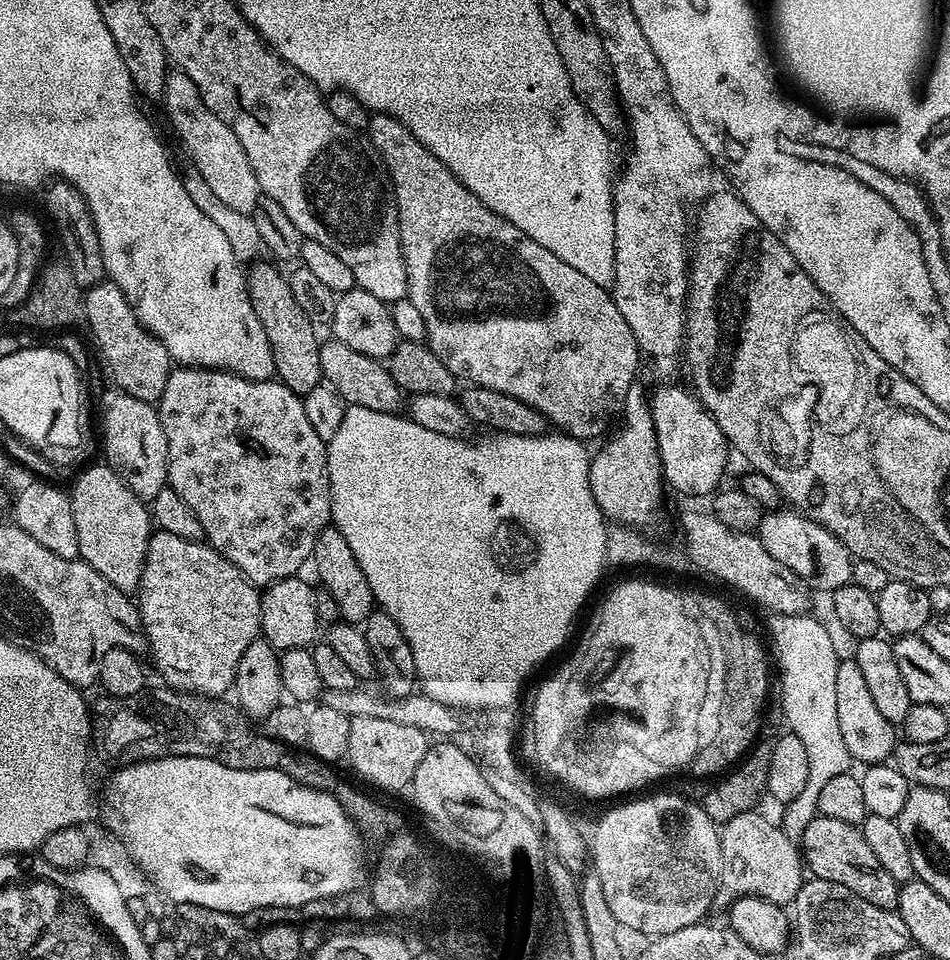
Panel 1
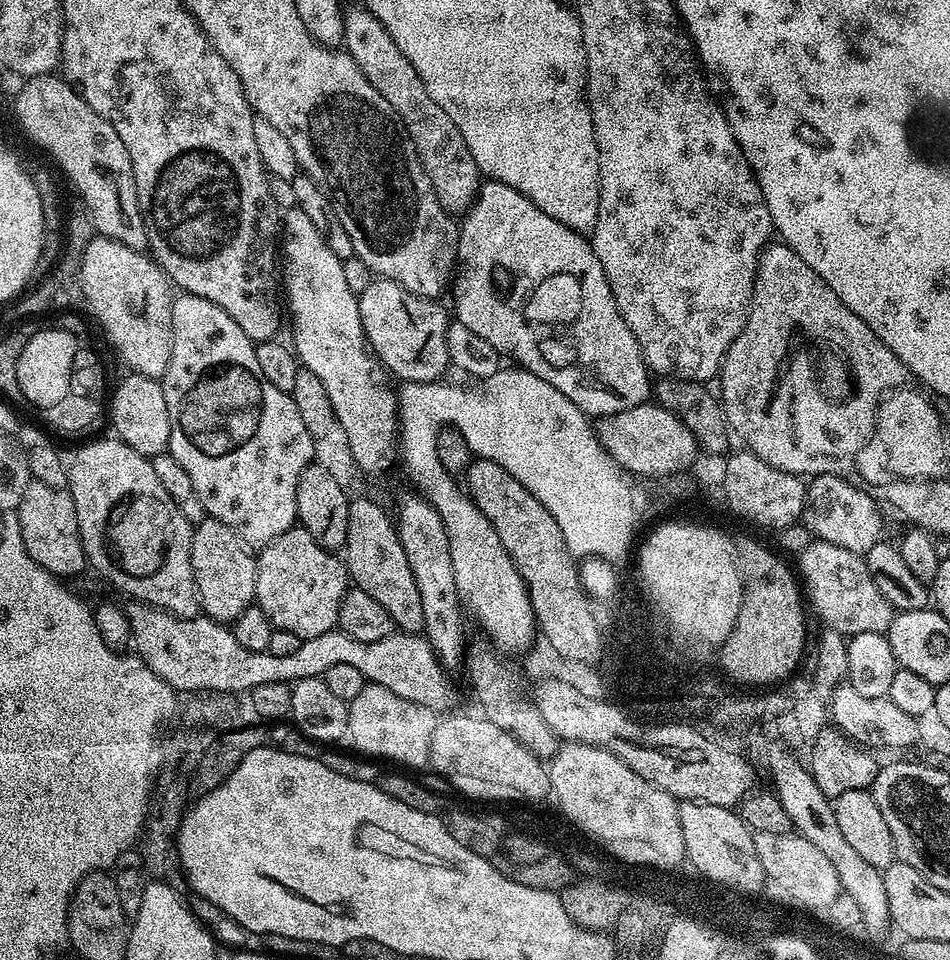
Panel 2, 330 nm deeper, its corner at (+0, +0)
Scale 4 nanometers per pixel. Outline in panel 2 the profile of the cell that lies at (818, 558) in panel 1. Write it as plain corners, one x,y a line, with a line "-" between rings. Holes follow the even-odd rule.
814,476
811,477
806,488
802,523
811,530
815,539
825,540
834,546
842,546
842,550
866,554
882,540
880,531
884,528
884,520
880,517
880,511
882,511
881,505
873,500
870,493
864,491
863,488
855,488
841,476

